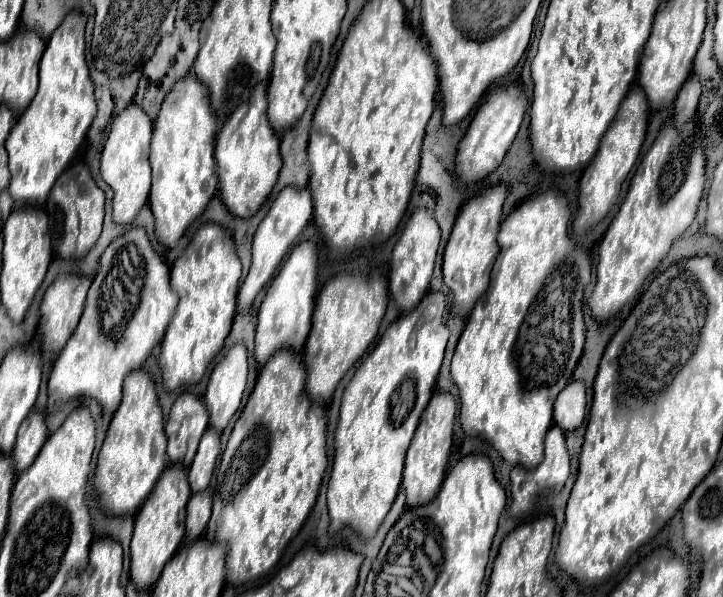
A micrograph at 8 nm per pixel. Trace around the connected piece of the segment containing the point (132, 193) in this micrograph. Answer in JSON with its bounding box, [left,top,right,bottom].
[100,104,152,224]

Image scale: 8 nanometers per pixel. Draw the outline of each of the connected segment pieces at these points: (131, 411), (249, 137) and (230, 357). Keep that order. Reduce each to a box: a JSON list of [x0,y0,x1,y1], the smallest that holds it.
[[94,370,166,514],[214,82,282,218],[204,344,248,432]]

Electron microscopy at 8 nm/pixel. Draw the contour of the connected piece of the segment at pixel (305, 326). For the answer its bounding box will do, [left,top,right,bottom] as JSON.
[256,240,318,366]

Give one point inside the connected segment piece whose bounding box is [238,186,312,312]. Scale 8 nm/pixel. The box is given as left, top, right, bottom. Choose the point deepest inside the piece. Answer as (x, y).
(290, 212)

